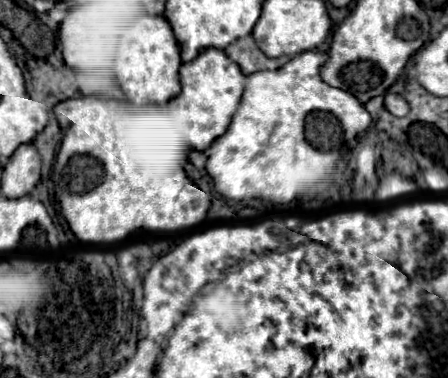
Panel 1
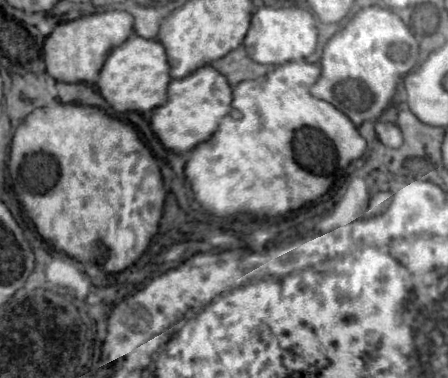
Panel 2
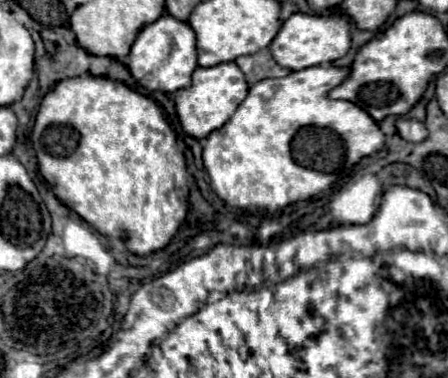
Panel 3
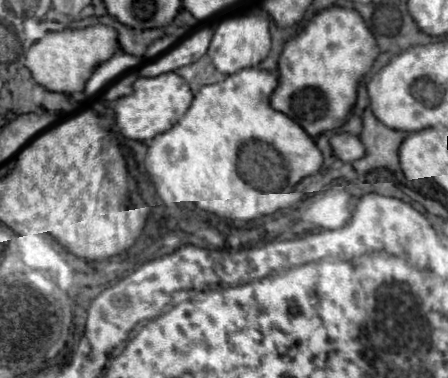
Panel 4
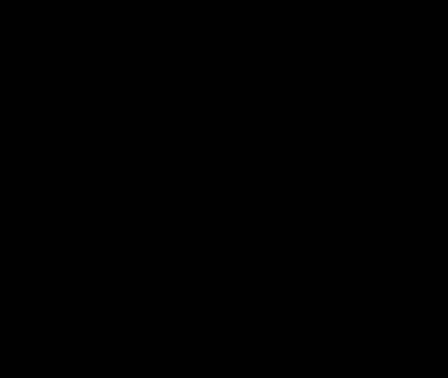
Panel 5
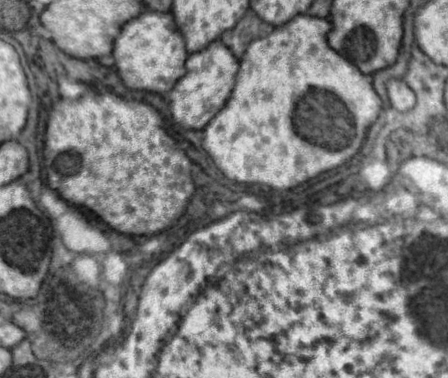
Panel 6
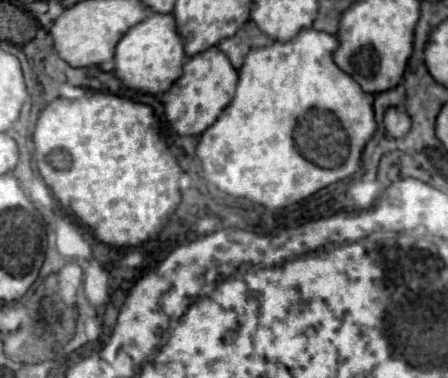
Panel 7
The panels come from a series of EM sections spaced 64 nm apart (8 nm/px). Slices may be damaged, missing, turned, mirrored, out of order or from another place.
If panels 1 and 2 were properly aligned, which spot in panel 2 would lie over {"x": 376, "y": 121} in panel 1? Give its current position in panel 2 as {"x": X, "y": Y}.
{"x": 369, "y": 148}

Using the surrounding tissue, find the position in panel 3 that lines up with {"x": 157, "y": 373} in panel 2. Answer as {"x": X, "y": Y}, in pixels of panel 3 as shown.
{"x": 154, "y": 361}

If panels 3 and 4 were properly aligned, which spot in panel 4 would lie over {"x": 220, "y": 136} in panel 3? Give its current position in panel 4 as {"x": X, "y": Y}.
{"x": 169, "y": 138}

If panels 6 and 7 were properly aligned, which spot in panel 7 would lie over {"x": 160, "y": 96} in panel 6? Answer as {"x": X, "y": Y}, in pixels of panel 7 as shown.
{"x": 156, "y": 96}

